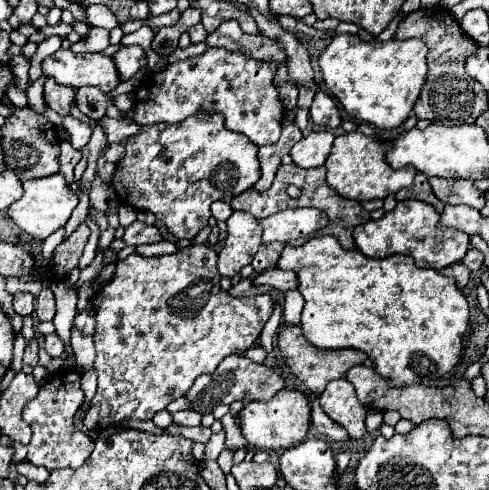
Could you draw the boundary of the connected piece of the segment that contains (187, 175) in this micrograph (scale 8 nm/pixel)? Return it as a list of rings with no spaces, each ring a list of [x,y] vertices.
[[[223,115],[187,117],[181,123],[145,125],[125,143],[125,157],[117,163],[113,187],[117,199],[137,211],[151,211],[177,239],[193,239],[207,227],[211,203],[231,199],[255,185],[261,175],[257,145],[245,135],[225,129]]]

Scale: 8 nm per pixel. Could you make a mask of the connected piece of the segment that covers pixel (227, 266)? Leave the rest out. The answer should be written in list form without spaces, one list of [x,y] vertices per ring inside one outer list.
[[[233,211],[227,219],[227,239],[219,251],[219,273],[223,277],[237,275],[245,265],[251,263],[261,245],[261,225],[259,221],[245,213]]]

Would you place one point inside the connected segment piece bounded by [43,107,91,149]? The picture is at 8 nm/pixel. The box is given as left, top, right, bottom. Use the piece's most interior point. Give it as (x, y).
(79, 132)

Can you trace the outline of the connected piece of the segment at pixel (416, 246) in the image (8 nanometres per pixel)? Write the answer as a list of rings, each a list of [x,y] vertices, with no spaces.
[[[407,199],[399,201],[397,207],[385,213],[381,219],[359,225],[353,231],[353,239],[357,243],[357,249],[367,257],[387,257],[393,253],[403,253],[411,255],[417,267],[431,267],[439,271],[453,263],[459,263],[465,257],[469,249],[469,235],[459,229],[437,227],[437,223],[439,213],[433,205],[417,199]]]

